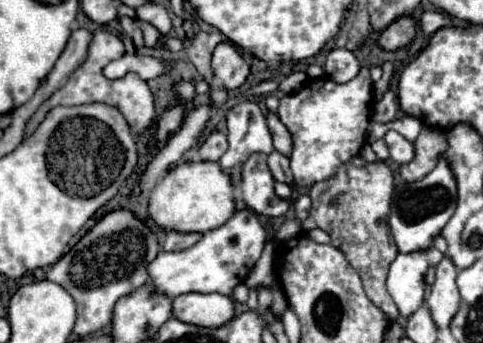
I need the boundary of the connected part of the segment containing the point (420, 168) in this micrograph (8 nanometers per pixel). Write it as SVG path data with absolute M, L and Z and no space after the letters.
M425 124L419 138L415 140L415 156L413 156L413 160L409 164L401 164L399 174L407 182L421 180L425 174L429 174L435 168L435 164L439 162L439 154L445 148L447 148L447 142L445 142L443 130Z

